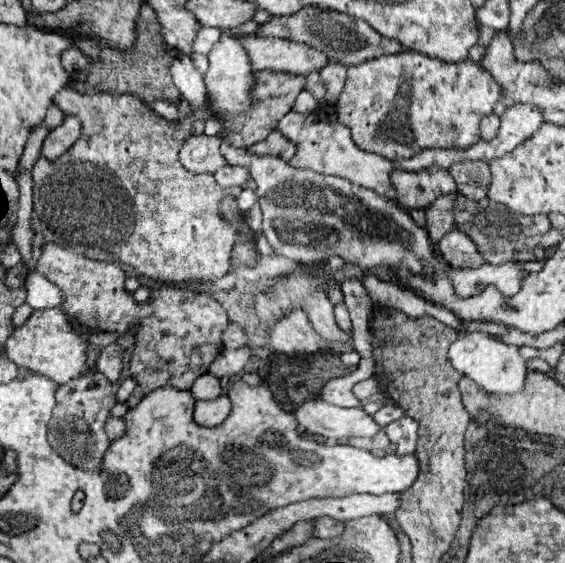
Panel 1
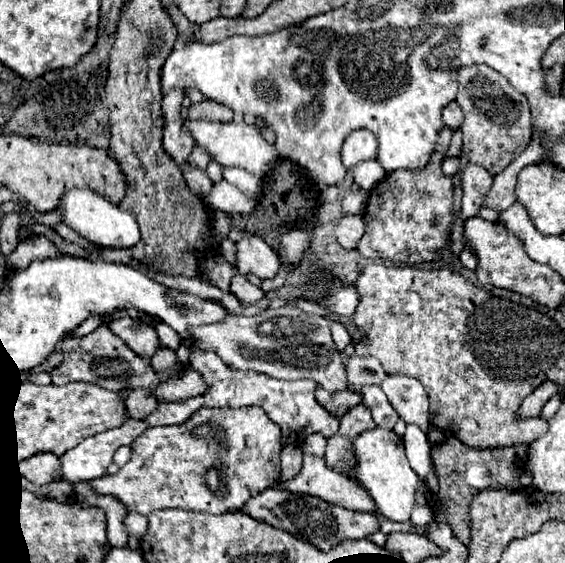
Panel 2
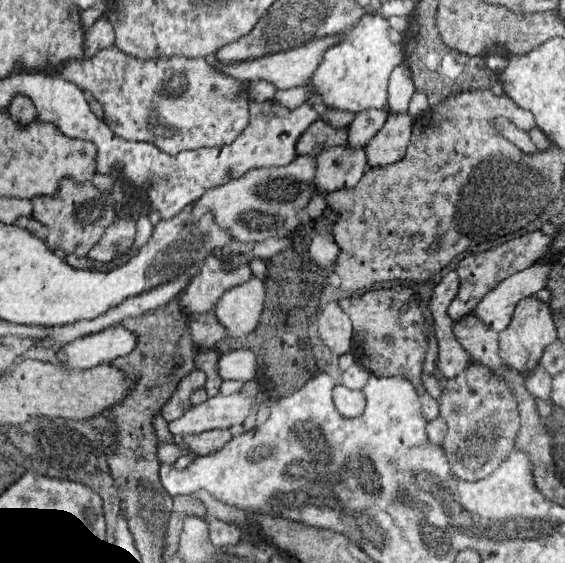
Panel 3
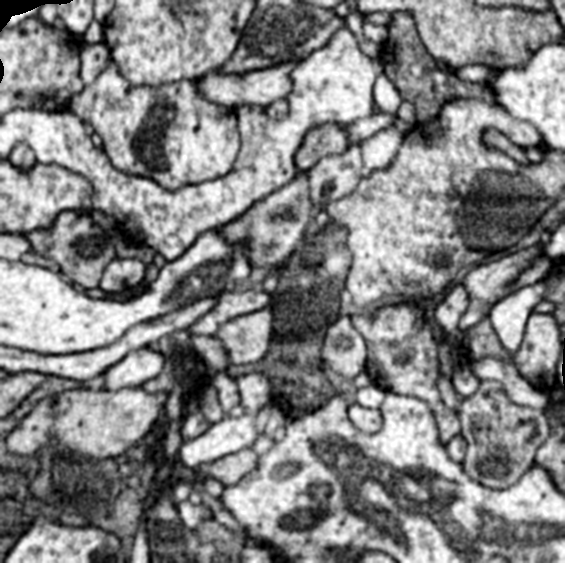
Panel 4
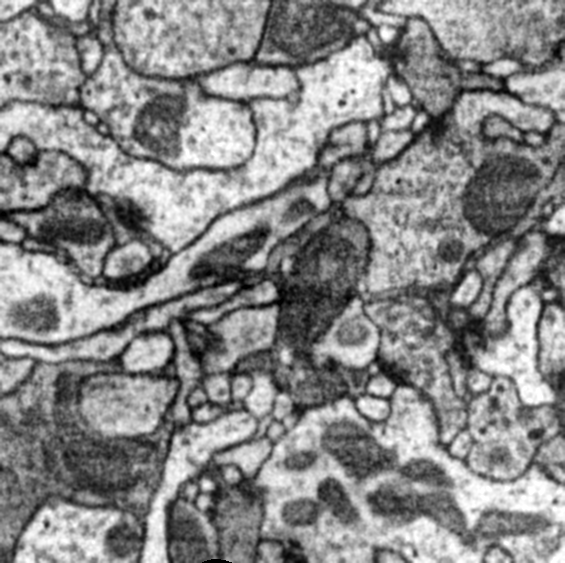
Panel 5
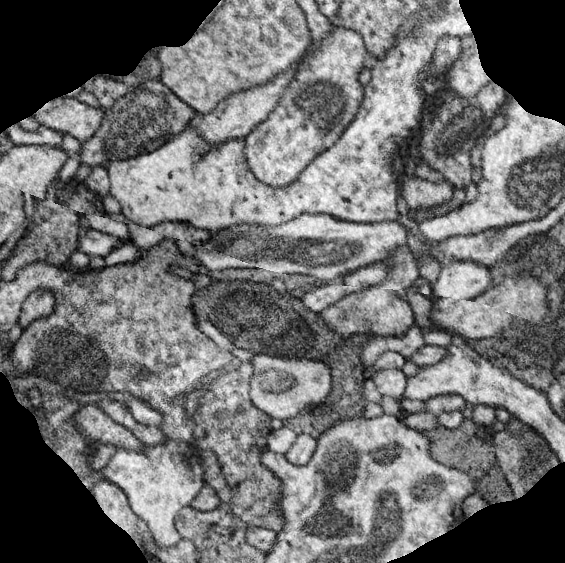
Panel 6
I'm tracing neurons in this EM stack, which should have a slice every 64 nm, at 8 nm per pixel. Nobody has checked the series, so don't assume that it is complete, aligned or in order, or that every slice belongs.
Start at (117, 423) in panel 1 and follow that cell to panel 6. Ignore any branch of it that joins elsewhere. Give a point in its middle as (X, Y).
(261, 539)

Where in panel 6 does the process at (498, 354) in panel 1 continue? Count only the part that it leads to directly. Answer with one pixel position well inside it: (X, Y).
(461, 282)

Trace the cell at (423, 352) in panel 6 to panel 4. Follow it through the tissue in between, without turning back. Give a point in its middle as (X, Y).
(194, 425)

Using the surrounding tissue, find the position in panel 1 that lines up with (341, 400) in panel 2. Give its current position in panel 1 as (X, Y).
(265, 147)

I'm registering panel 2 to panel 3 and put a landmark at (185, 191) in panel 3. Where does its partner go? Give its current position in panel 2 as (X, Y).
(214, 365)

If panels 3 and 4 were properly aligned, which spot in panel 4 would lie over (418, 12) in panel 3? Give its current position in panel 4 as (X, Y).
(399, 23)

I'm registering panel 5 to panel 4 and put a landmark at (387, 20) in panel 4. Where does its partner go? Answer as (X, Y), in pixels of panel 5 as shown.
(402, 22)

